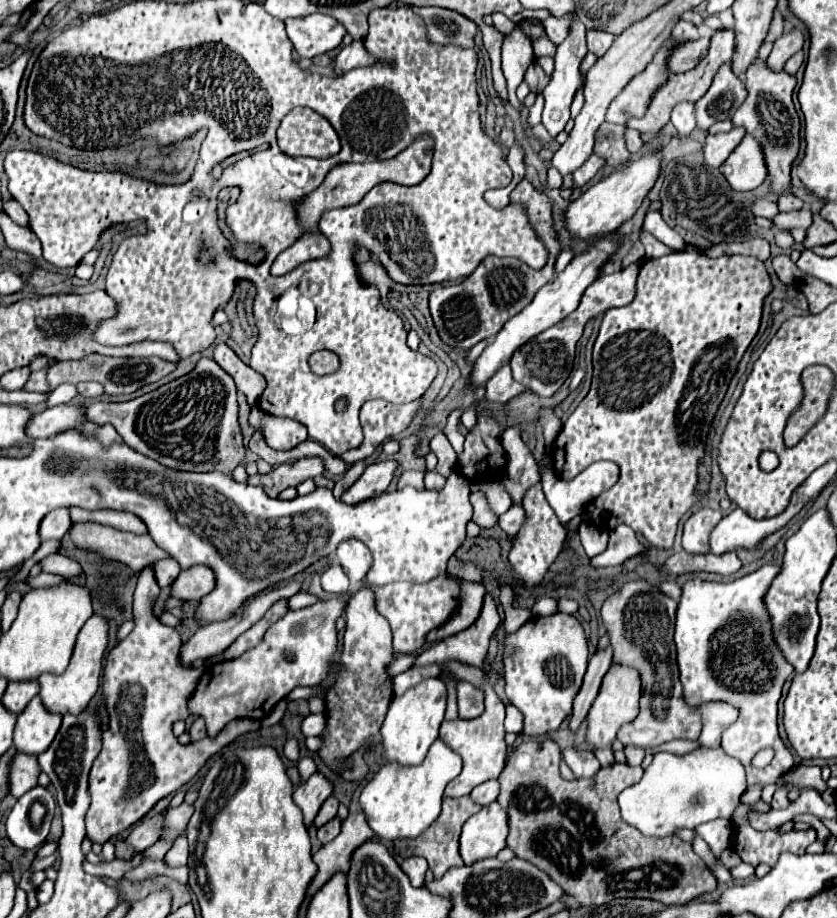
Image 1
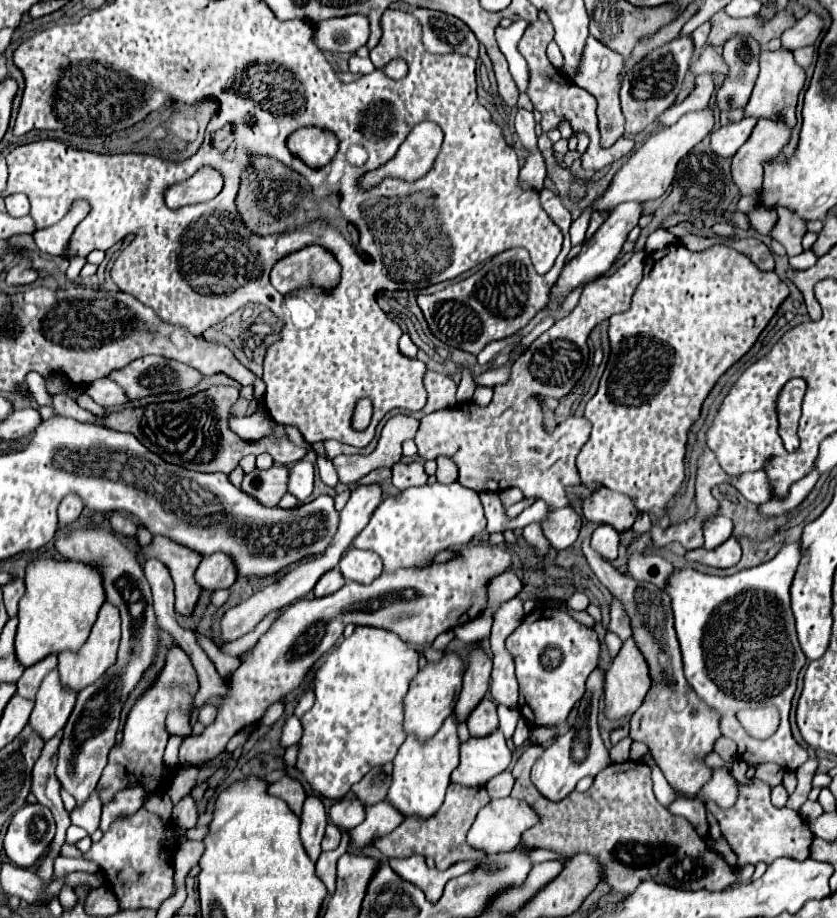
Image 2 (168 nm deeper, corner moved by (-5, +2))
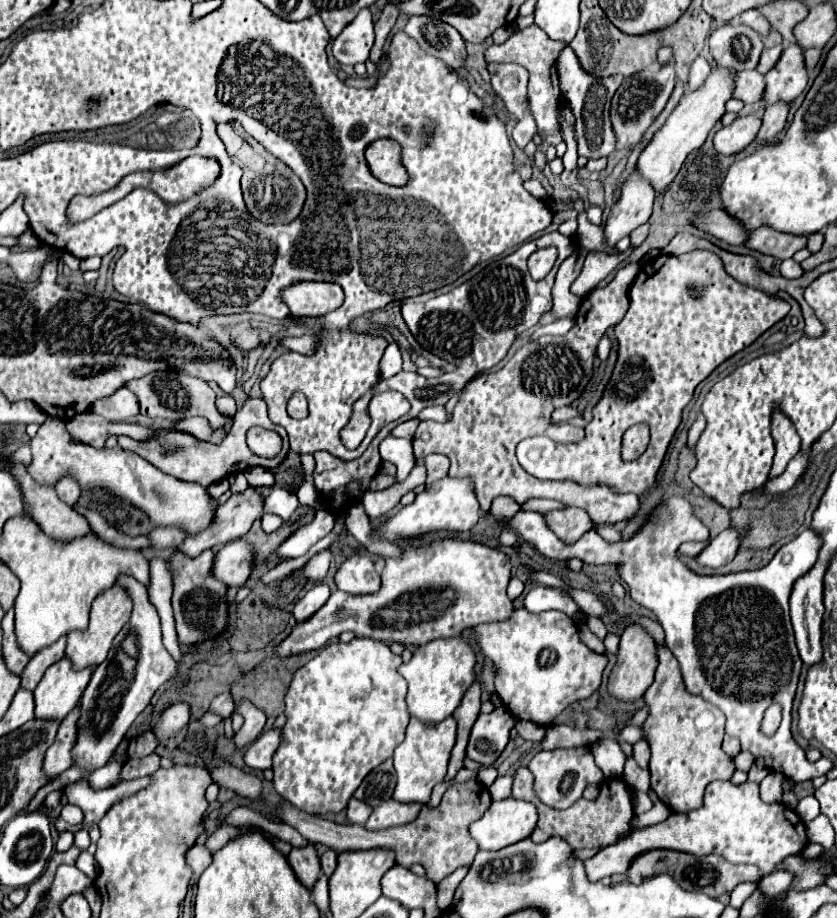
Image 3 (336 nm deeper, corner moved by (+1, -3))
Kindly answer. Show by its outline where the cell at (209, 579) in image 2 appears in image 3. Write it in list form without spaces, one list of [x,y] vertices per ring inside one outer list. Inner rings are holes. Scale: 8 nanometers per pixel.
[[[244,540],[228,542],[222,550],[218,550],[212,574],[228,586],[244,586],[250,578],[254,562],[254,548]]]

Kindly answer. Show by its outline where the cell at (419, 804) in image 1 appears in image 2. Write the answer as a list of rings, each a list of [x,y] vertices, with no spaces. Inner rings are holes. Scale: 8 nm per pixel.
[[[452,717],[446,719],[446,723],[442,723],[438,735],[434,735],[430,743],[420,745],[414,737],[408,737],[398,749],[398,755],[394,757],[392,783],[386,801],[392,803],[404,817],[418,817],[418,819],[432,817],[438,811],[438,807],[444,803],[444,793],[450,785],[450,775],[454,767],[458,767],[458,759],[460,759],[458,747],[460,747],[460,739],[456,733],[456,721]]]

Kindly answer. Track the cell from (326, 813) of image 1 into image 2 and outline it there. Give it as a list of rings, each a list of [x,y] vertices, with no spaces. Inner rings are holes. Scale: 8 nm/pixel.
[[[340,799],[330,807],[330,821],[340,829],[352,829],[364,821],[364,803],[360,799]]]

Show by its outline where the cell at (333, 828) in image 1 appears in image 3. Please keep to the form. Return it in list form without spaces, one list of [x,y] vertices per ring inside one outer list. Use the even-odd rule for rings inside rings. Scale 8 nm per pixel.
[[[326,850],[324,854],[322,854],[322,858],[320,858],[320,862],[322,862],[322,872],[330,878],[332,876],[332,872],[336,870],[336,858],[338,858],[338,852],[336,850]]]

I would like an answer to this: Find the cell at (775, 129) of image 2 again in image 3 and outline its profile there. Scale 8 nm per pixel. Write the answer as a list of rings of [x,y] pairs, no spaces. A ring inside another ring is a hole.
[[[784,102],[770,104],[766,108],[764,118],[762,118],[762,128],[760,128],[758,138],[766,138],[766,140],[776,138],[784,130],[784,126],[786,126],[788,110],[790,110],[790,104],[784,104]]]

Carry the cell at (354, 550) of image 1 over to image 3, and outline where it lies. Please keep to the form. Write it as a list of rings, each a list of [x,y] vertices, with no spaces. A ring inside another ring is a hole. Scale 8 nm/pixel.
[[[358,554],[338,568],[336,572],[336,586],[342,592],[348,592],[352,596],[360,594],[374,594],[380,588],[380,574],[376,572],[376,566],[370,556]]]

